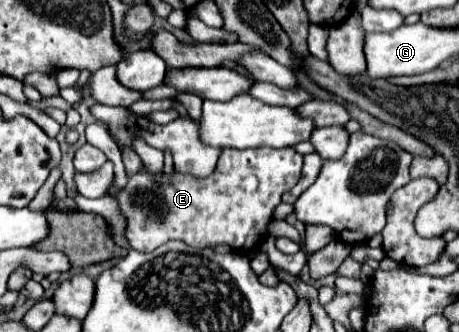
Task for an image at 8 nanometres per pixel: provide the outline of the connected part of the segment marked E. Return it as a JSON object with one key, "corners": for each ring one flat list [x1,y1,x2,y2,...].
{"corners":[[224,148,215,172,207,178,193,178,191,174,181,174,177,170,173,174,153,174,143,168,137,174,127,176,125,188,115,188,115,184,111,184,107,194,117,198,119,210,127,220,125,238,137,252,153,252,169,240,183,240,195,248,225,244,233,252,249,256,249,252,257,250,267,238,273,210,282,202,283,192,297,184,301,166,303,156,293,148]]}

